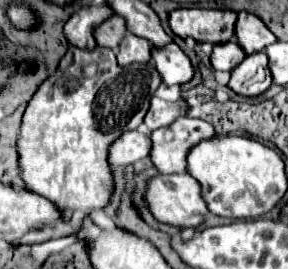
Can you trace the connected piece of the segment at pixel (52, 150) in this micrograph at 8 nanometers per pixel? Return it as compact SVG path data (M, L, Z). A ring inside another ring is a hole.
M70 46L64 58L60 60L54 74L50 74L34 92L28 108L24 112L20 140L18 140L18 162L22 168L22 178L26 188L48 198L54 202L62 214L66 210L80 208L84 216L90 216L92 210L100 210L106 202L100 204L100 194L112 192L112 174L106 162L108 146L116 140L126 128L134 130L144 120L150 102L150 82L152 70L148 64L132 64L132 66L118 66L116 56L110 48L94 48L82 50Z

